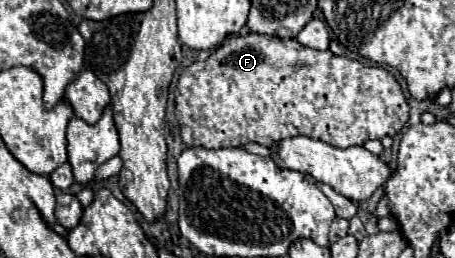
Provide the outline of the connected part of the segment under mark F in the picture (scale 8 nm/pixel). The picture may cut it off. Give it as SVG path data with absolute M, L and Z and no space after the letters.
M245 33L245 35L233 35L227 37L225 43L221 43L205 61L195 61L189 67L183 69L179 75L178 84L175 91L175 117L179 121L179 131L181 139L187 147L203 147L203 149L221 149L221 147L241 147L245 143L259 143L259 145L277 145L279 141L287 137L297 137L297 135L307 135L311 139L321 139L333 147L353 147L353 145L363 145L369 139L381 139L385 135L393 137L409 119L409 105L403 97L403 91L395 77L385 71L383 67L367 67L361 61L353 61L347 57L337 57L331 51L317 51L301 45L297 39L279 39L279 37L269 37L269 35L257 35L257 33Z

